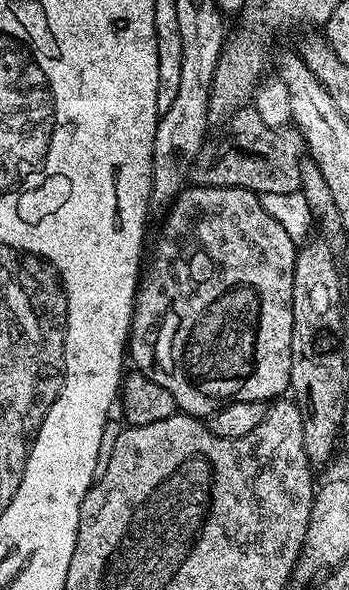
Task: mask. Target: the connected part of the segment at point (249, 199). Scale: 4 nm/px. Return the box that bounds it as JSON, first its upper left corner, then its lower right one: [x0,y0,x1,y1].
[129,186,296,418]

